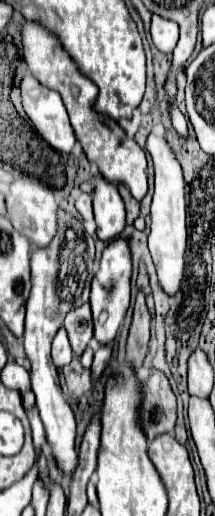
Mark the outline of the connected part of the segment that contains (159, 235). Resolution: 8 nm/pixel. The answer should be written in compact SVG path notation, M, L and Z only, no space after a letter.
M150 133L146 137L146 151L152 157L154 163L154 175L156 175L156 191L152 199L152 225L150 225L150 235L148 235L148 247L158 271L158 279L162 289L172 297L178 293L184 269L186 269L186 199L184 199L184 179L182 179L182 167L168 145L168 141L162 135Z

